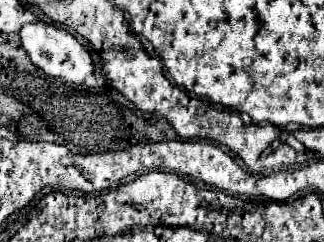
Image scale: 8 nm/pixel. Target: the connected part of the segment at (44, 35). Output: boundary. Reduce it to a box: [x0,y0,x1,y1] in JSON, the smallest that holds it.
[19,21,95,83]

